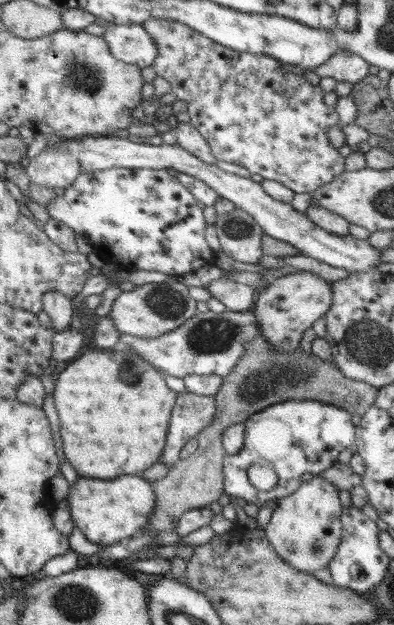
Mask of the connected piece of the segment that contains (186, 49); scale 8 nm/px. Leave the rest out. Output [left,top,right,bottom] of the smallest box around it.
[141,18,345,193]

